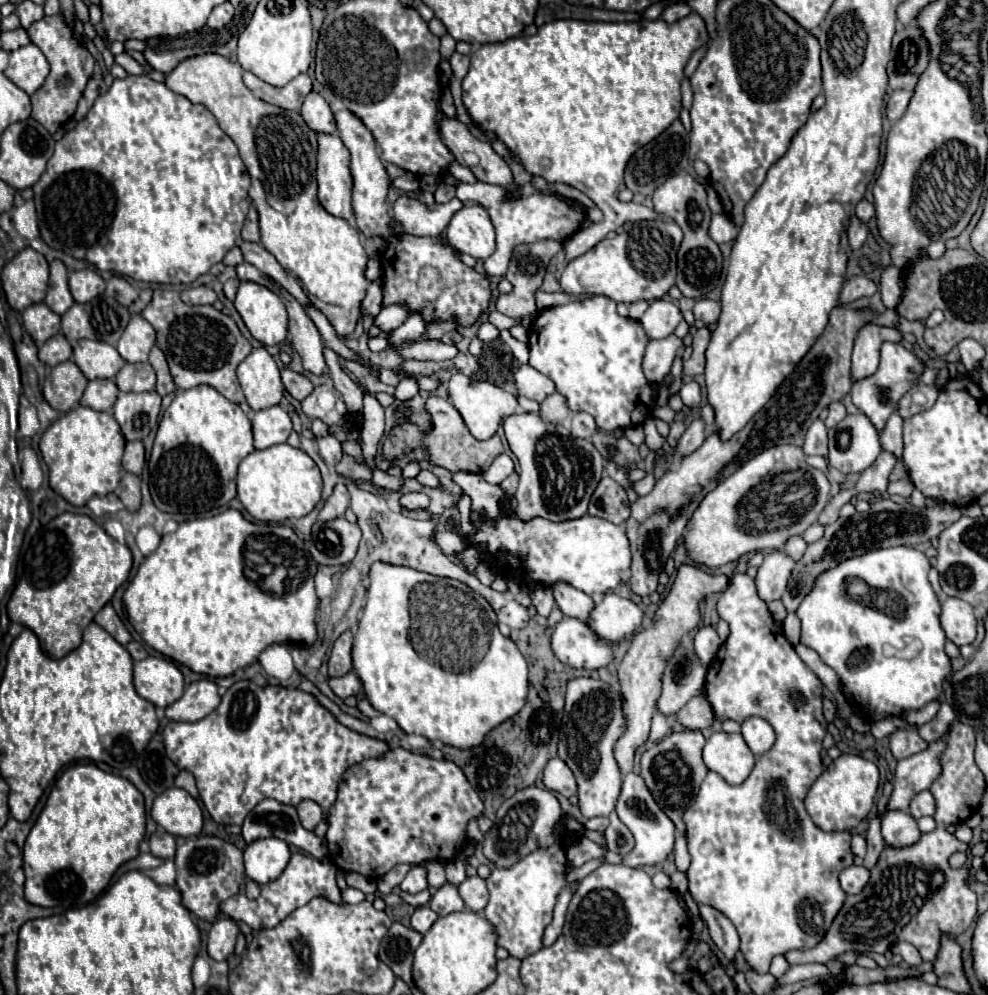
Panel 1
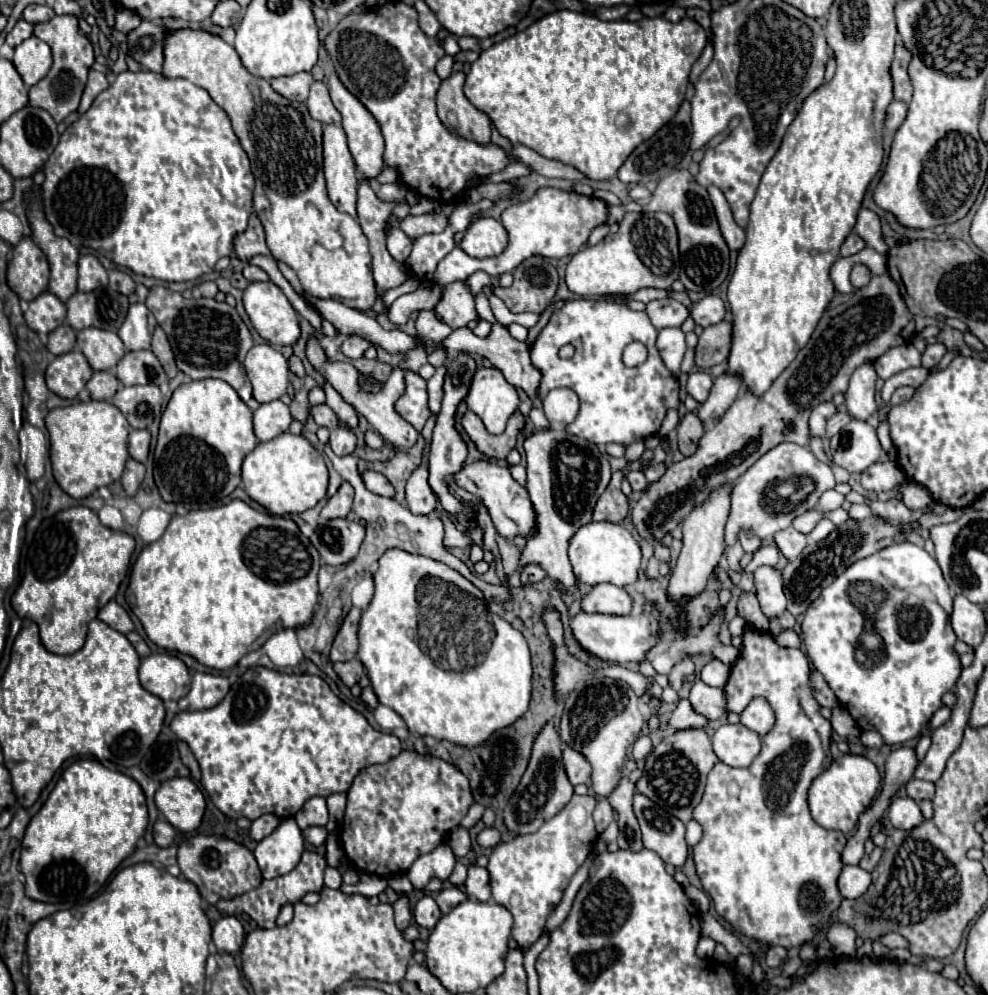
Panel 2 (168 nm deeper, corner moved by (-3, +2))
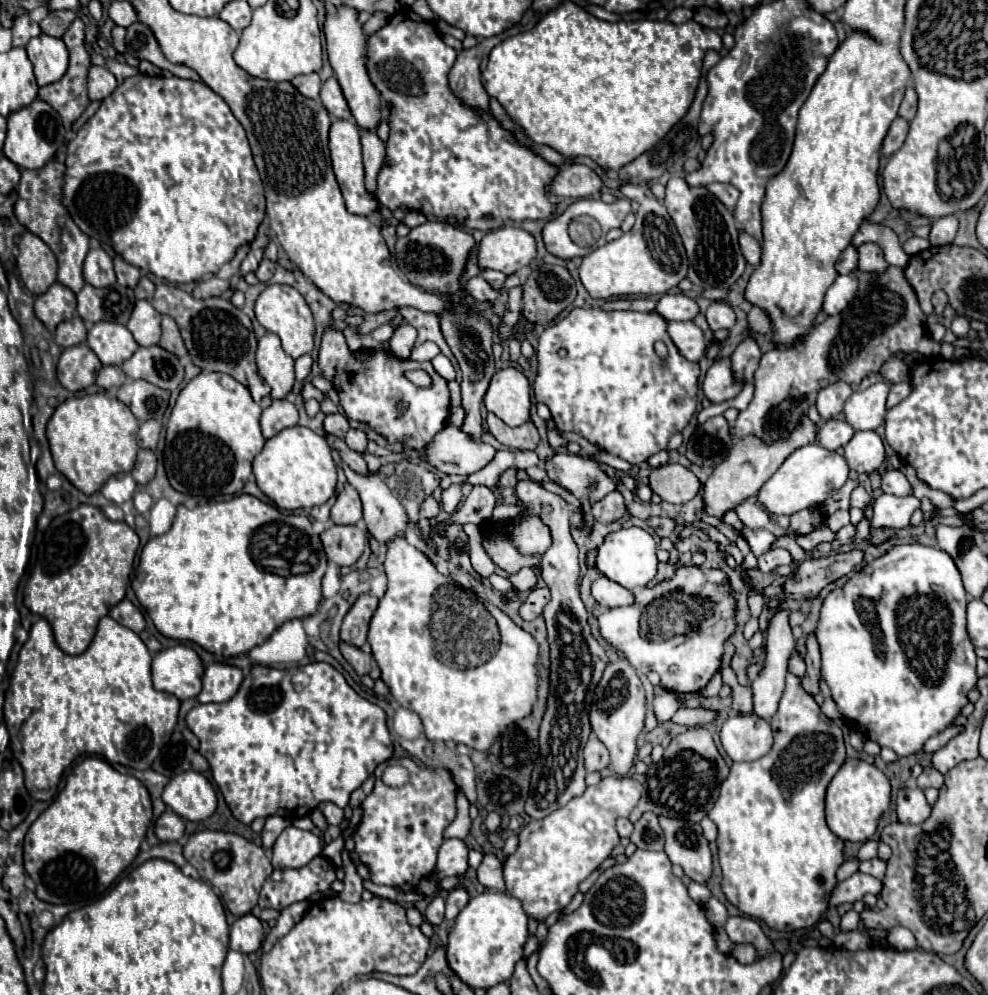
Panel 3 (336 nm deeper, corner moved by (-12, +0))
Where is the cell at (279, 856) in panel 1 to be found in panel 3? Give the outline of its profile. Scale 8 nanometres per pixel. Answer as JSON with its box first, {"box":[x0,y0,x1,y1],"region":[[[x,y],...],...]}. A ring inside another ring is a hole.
{"box":[271,826,321,868],"region":[[[287,826],[277,838],[271,854],[273,868],[301,868],[321,854],[321,840],[313,832]]]}

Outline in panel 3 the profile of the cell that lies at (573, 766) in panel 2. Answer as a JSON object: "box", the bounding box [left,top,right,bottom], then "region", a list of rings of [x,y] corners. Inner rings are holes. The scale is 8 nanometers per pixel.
{"box":[585,736,609,772],"region":[[[591,736],[587,746],[585,746],[585,766],[587,766],[587,772],[593,772],[593,770],[605,770],[609,766],[609,752],[605,748],[605,744]]]}

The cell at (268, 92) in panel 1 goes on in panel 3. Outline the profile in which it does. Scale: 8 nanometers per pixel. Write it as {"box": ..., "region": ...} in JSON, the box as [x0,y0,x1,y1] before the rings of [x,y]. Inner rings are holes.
{"box":[291,74,321,100],"region":[[[307,74],[307,76],[295,76],[291,80],[291,84],[307,98],[313,98],[313,100],[319,100],[319,90],[321,90],[321,80],[319,80],[319,74]]]}

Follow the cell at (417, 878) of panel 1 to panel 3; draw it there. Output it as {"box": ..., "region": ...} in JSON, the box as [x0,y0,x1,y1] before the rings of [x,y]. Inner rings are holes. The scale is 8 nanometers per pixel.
{"box":[435,838,469,878],"region":[[[461,838],[445,840],[439,848],[439,860],[437,860],[437,868],[435,868],[437,878],[465,874],[469,868],[467,852],[469,852],[469,848],[467,848],[465,840],[461,840]]]}

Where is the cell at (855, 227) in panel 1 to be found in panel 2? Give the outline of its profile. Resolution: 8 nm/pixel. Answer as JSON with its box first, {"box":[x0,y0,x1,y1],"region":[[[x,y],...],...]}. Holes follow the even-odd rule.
{"box":[840,232,866,256],"region":[[[852,232],[846,240],[844,240],[844,244],[842,244],[842,250],[840,250],[840,254],[842,256],[850,256],[850,254],[856,254],[856,252],[860,252],[862,248],[866,246],[866,242],[856,234],[856,232]]]}

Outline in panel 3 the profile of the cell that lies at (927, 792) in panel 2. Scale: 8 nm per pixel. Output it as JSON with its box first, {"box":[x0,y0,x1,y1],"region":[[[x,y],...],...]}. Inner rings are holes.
{"box":[917,766,943,790],"region":[[[931,766],[923,768],[921,776],[917,778],[917,786],[919,786],[921,790],[925,790],[925,788],[937,788],[937,790],[939,790],[941,784],[943,784],[943,774],[941,774],[939,770],[931,768]]]}

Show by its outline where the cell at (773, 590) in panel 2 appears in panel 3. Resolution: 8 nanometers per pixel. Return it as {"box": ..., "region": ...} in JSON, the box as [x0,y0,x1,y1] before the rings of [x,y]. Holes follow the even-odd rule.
{"box":[751,610,795,720],"region":[[[779,610],[769,622],[767,634],[765,634],[765,656],[763,656],[763,666],[759,670],[759,676],[751,682],[751,692],[753,692],[753,712],[757,716],[765,716],[767,720],[773,716],[777,710],[777,700],[781,700],[781,692],[785,688],[785,676],[787,676],[787,662],[795,654],[795,638],[791,634],[789,626],[789,612]]]}

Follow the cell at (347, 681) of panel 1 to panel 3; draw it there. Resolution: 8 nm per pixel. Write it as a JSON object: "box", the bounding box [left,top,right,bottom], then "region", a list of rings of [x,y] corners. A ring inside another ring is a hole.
{"box":[339,642,371,676],"region":[[[341,642],[339,648],[341,648],[341,654],[345,656],[345,660],[355,668],[355,672],[359,676],[369,674],[369,670],[371,670],[371,654],[367,650],[361,650],[361,648],[351,646],[347,642]]]}

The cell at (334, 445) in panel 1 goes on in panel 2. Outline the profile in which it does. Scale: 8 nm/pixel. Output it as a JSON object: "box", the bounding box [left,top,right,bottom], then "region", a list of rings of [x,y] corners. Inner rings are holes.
{"box":[328,426,356,456],"region":[[[338,426],[330,432],[330,442],[328,444],[330,444],[330,448],[334,450],[336,456],[348,456],[356,448],[356,436],[350,428]]]}

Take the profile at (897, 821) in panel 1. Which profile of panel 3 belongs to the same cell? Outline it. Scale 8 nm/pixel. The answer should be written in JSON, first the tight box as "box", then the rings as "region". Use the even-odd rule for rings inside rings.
{"box":[897,788,931,824],"region":[[[901,788],[897,792],[897,816],[905,824],[921,824],[929,818],[931,806],[919,788]]]}

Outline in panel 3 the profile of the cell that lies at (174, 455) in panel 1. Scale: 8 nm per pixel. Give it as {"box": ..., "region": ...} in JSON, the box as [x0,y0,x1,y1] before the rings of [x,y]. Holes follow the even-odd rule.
{"box":[165,372,265,502],"region":[[[201,372],[197,374],[179,394],[165,436],[165,470],[171,486],[183,494],[205,498],[209,502],[227,500],[241,492],[245,482],[251,478],[251,462],[263,450],[265,438],[260,427],[261,406],[253,402],[249,390],[223,372]]]}

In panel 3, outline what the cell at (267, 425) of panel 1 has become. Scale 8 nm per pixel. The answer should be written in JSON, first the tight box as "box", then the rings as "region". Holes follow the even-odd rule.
{"box":[261,400,299,438],"region":[[[275,400],[269,408],[263,410],[261,416],[261,430],[265,438],[273,438],[277,432],[295,426],[299,420],[295,404],[287,400]]]}

